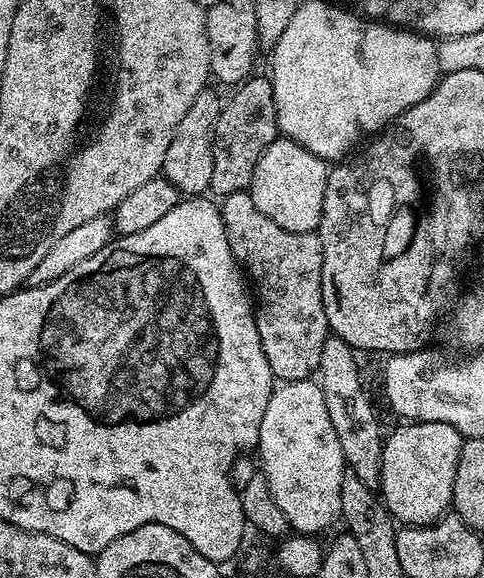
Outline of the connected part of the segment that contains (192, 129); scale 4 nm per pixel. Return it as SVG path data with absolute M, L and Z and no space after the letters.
M213 88L202 89L200 95L196 95L192 107L188 107L184 119L180 119L180 123L176 126L176 131L172 135L172 143L168 143L168 151L164 154L161 176L167 177L178 188L179 194L182 195L205 194L212 183L212 155L214 154L214 135L212 131L216 127L216 119L220 115L224 104L223 98L221 96L218 98L217 91L219 92L219 90Z

